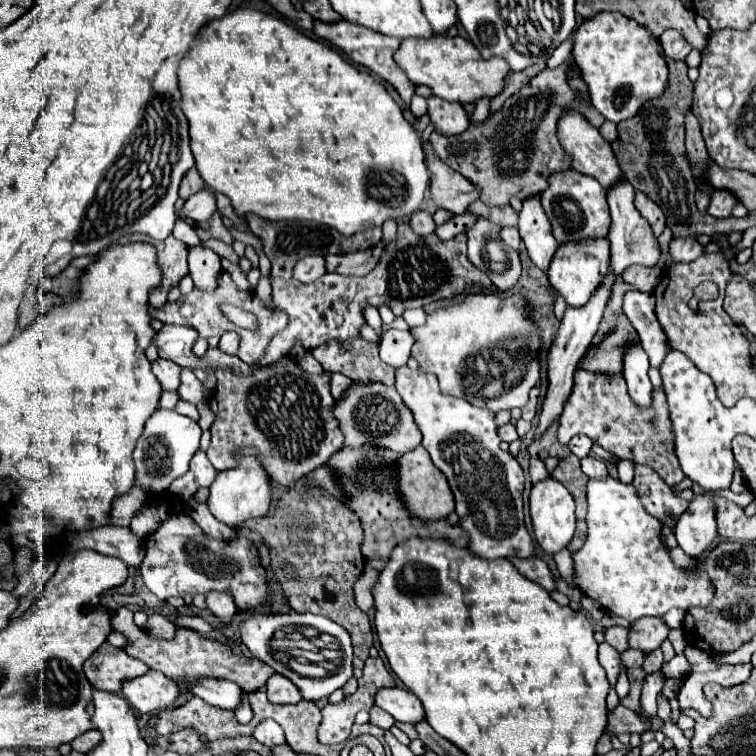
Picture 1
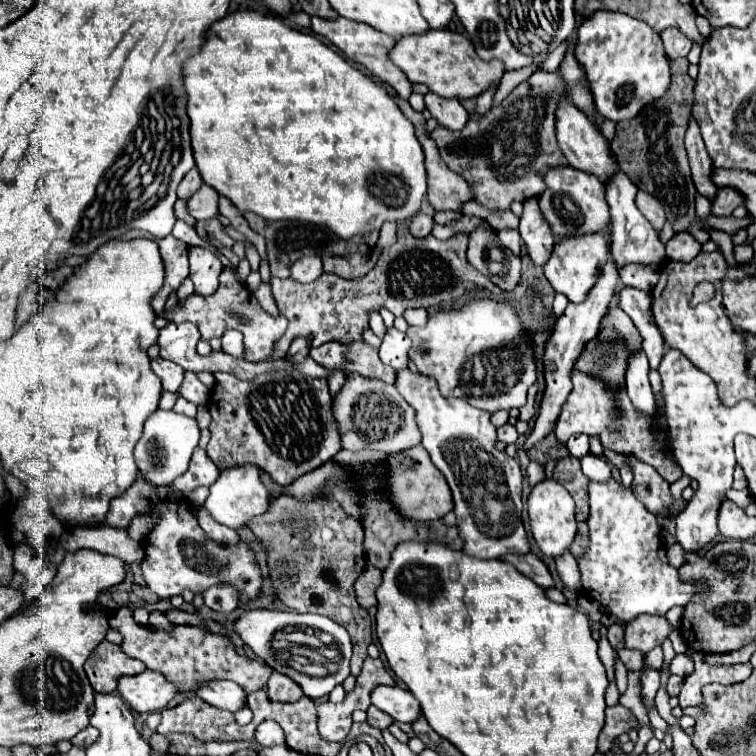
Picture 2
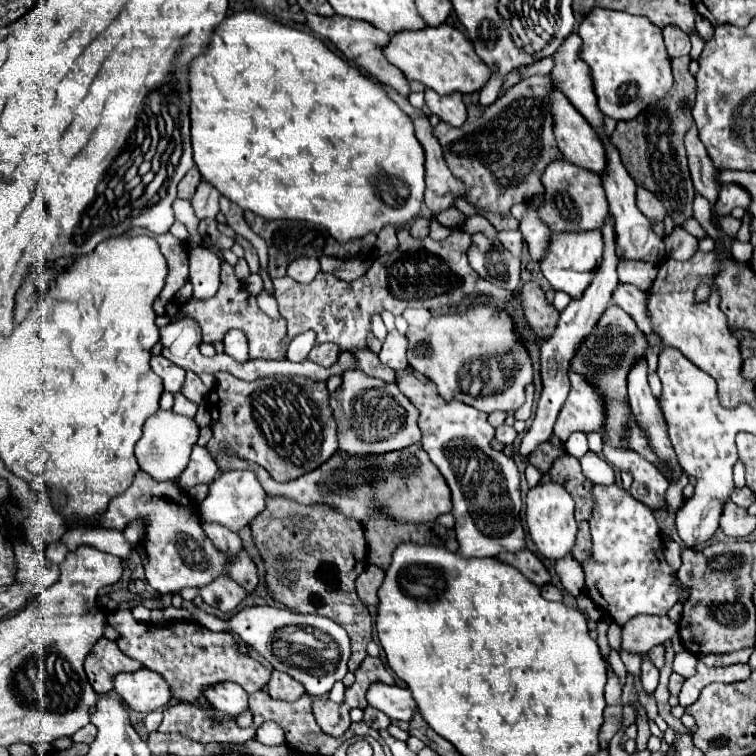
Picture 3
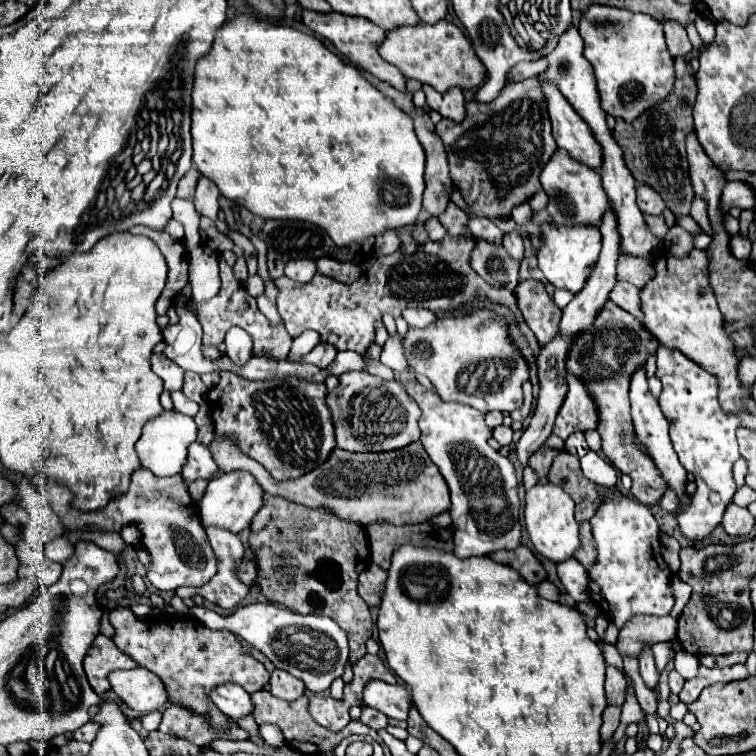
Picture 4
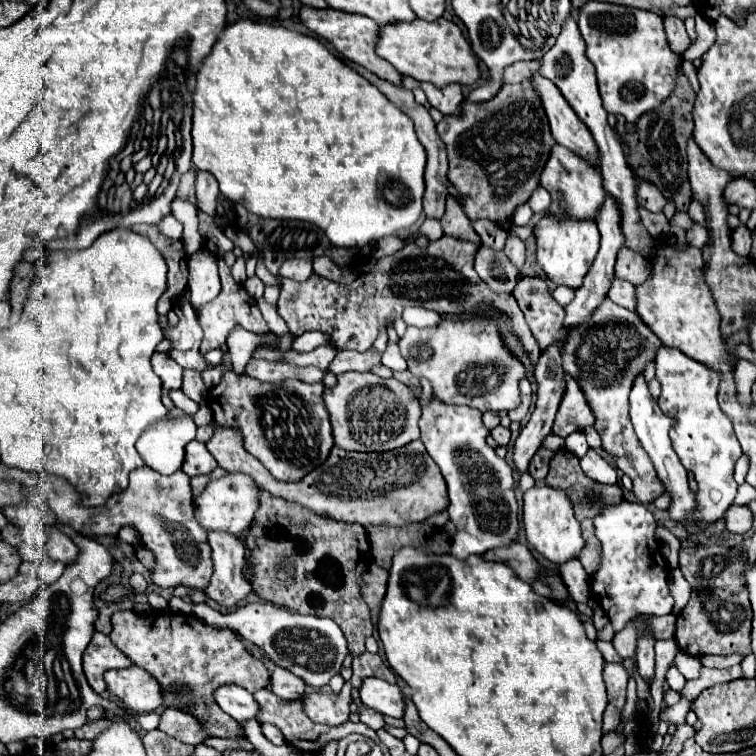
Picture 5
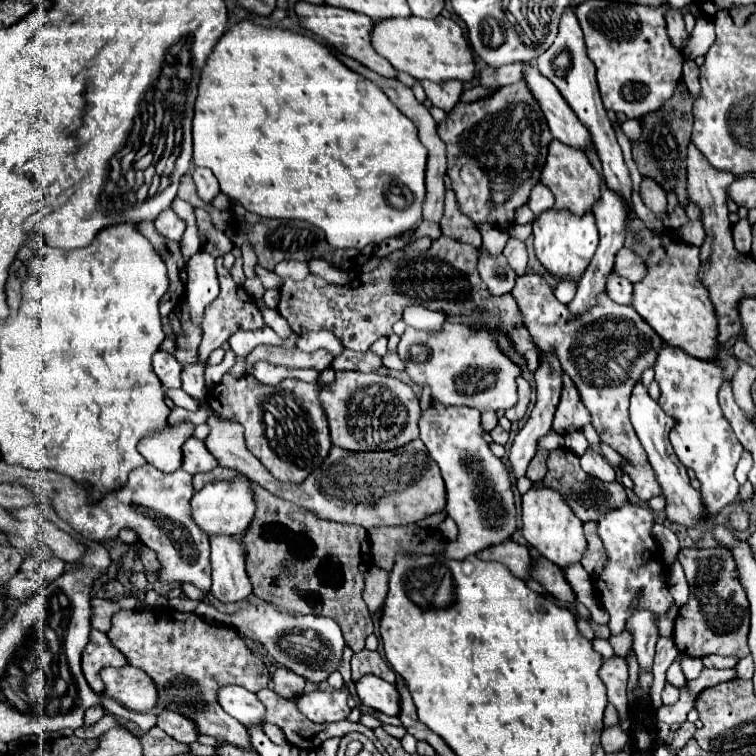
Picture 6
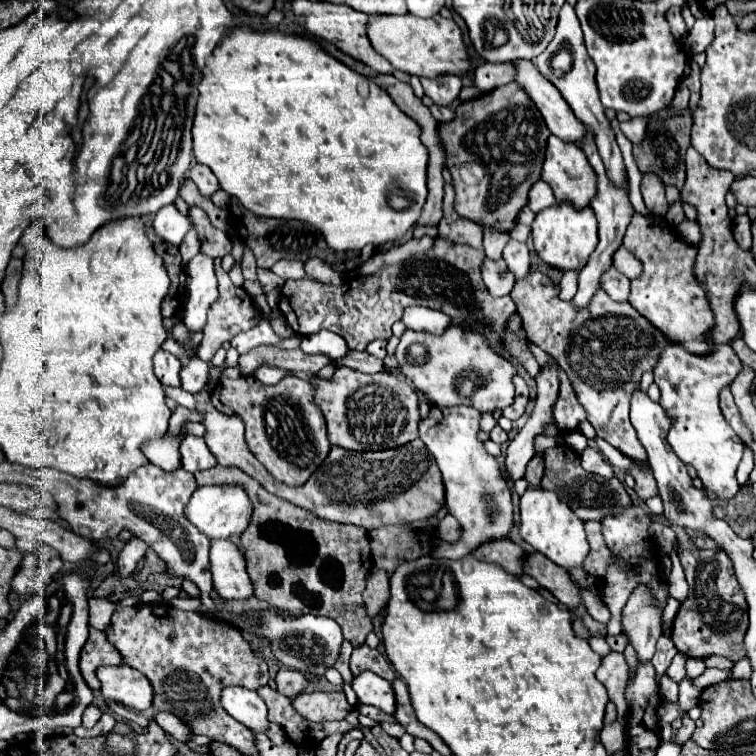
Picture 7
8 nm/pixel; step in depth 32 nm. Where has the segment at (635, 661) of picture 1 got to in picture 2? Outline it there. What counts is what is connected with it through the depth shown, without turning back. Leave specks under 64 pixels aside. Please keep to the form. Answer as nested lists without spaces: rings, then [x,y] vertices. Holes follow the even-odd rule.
[[[620,650],[618,656],[620,656],[620,660],[624,662],[624,666],[626,666],[628,670],[632,670],[632,672],[642,670],[642,666],[644,666],[644,654],[640,654],[640,652],[636,652],[636,650]]]

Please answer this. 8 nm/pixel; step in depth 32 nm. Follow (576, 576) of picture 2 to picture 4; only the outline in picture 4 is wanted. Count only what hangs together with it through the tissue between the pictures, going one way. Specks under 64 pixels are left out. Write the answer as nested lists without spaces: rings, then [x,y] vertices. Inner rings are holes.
[[[570,558],[570,560],[564,560],[558,564],[558,578],[560,578],[562,586],[566,588],[566,592],[576,602],[590,600],[590,596],[588,596],[588,574],[586,574],[586,568],[576,558]]]

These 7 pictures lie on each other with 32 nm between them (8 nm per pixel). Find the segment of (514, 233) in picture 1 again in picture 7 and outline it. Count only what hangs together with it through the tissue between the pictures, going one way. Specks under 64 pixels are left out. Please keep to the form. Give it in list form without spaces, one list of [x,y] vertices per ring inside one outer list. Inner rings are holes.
[[[510,240],[506,244],[504,260],[508,264],[508,270],[516,278],[524,278],[530,272],[530,252],[528,252],[528,246],[518,242],[518,240]]]

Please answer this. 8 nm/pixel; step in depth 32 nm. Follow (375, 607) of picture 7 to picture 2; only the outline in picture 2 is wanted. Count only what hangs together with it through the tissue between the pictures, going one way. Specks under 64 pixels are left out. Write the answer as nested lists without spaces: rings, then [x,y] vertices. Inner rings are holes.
[[[374,566],[366,568],[360,578],[356,580],[356,598],[358,602],[364,606],[364,608],[370,608],[370,606],[376,606],[376,588],[380,586],[380,580],[382,580],[382,572]]]

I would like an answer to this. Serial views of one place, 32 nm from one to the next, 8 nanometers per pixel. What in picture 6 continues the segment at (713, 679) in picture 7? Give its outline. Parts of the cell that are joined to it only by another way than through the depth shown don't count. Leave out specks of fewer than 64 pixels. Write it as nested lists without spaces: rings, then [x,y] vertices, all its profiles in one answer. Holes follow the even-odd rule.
[[[704,668],[702,674],[696,678],[696,680],[690,680],[688,686],[692,692],[700,694],[704,688],[710,688],[714,684],[720,684],[720,682],[726,682],[726,680],[732,680],[736,678],[736,670],[716,670],[716,668]]]

